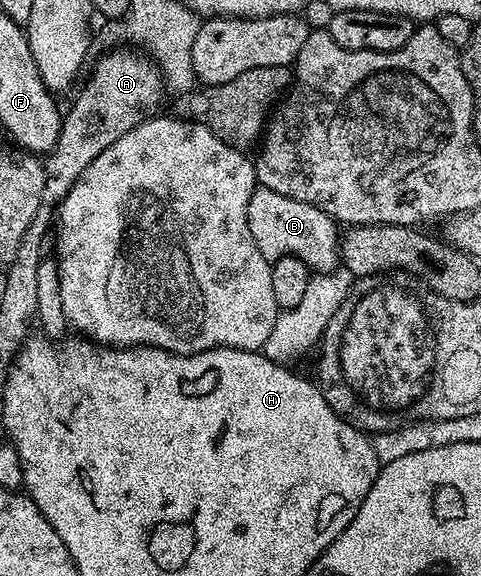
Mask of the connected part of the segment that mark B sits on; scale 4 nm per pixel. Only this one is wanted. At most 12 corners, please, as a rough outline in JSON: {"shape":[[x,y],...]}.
{"shape":[[259,185],[248,228],[271,260],[314,272],[340,262],[340,226],[320,208]]}

